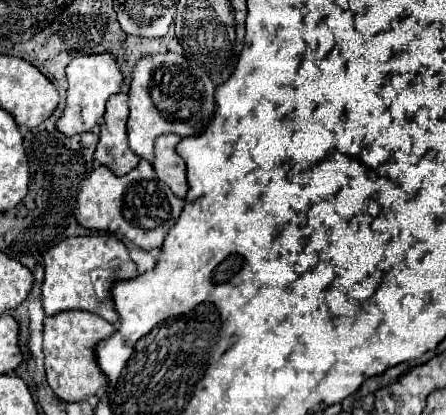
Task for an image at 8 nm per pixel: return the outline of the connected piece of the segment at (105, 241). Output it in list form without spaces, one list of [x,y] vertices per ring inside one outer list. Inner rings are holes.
[[[115,235],[63,239],[45,253],[45,279],[41,289],[43,309],[47,315],[57,315],[69,309],[83,309],[117,325],[119,315],[113,307],[111,287],[117,279],[131,279],[135,275],[139,275],[139,271],[131,261],[127,247]]]

